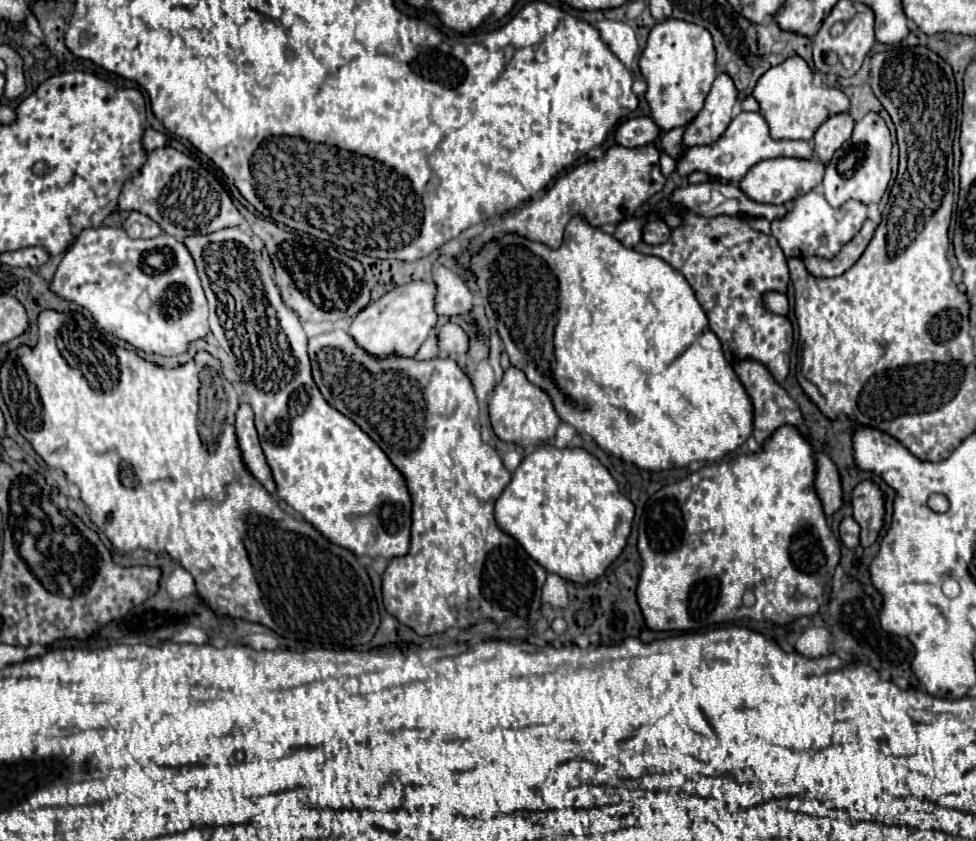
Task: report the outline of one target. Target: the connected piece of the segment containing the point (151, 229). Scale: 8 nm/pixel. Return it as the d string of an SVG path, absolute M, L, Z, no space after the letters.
M139 211L129 213L129 217L127 217L123 227L125 227L127 235L133 237L133 239L137 239L137 237L149 239L149 237L157 237L161 233L161 227L151 217L147 217L147 215L139 213Z

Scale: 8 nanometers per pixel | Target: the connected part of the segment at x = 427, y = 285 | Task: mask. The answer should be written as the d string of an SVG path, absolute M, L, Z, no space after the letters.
M415 281L395 287L359 311L349 327L349 335L355 339L355 343L359 343L359 347L363 347L363 351L375 355L377 359L387 359L387 355L413 357L437 323L433 299L435 283L431 281Z

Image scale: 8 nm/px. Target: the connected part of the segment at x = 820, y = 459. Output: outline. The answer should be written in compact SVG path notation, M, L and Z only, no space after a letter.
M815 451L817 475L815 475L815 491L823 503L827 515L833 515L841 507L841 483L839 471L835 463L821 451Z

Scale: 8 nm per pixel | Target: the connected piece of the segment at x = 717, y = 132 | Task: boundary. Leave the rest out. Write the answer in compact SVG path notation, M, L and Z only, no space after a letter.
M719 75L705 99L703 111L687 125L683 135L685 147L711 145L731 123L731 109L737 101L737 89L729 75Z

